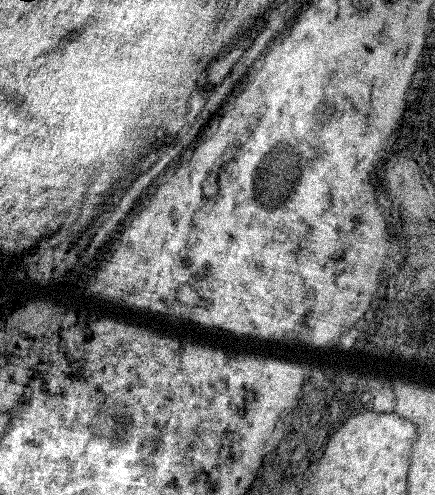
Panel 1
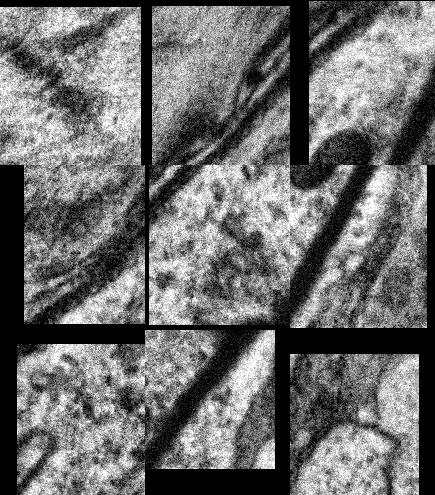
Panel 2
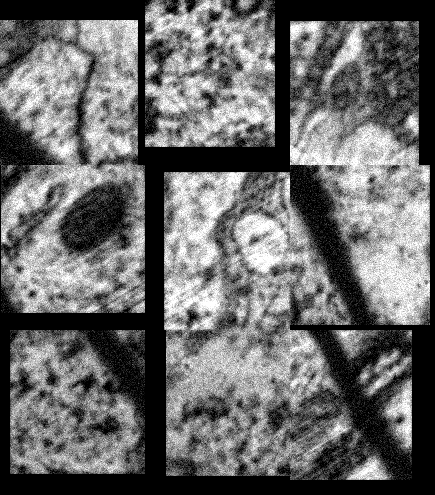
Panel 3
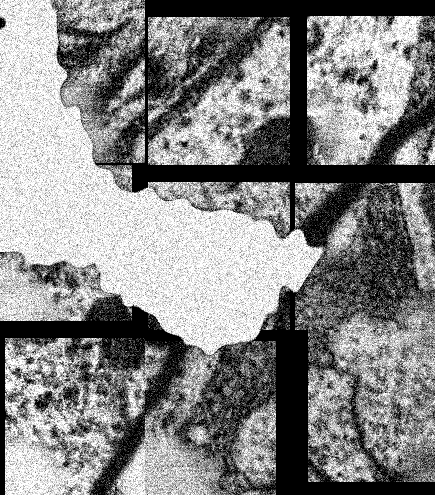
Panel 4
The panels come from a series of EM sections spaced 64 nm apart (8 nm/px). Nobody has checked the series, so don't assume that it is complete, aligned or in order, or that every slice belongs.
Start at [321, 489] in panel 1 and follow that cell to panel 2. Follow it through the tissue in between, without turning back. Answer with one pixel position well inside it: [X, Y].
[344, 480]

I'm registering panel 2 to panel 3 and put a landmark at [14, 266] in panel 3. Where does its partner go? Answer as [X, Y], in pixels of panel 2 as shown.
[253, 192]

